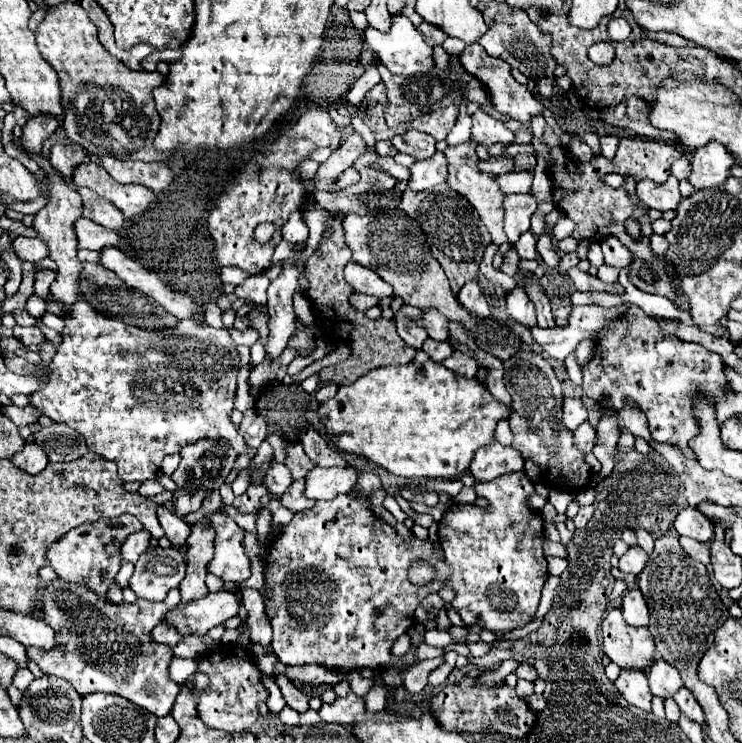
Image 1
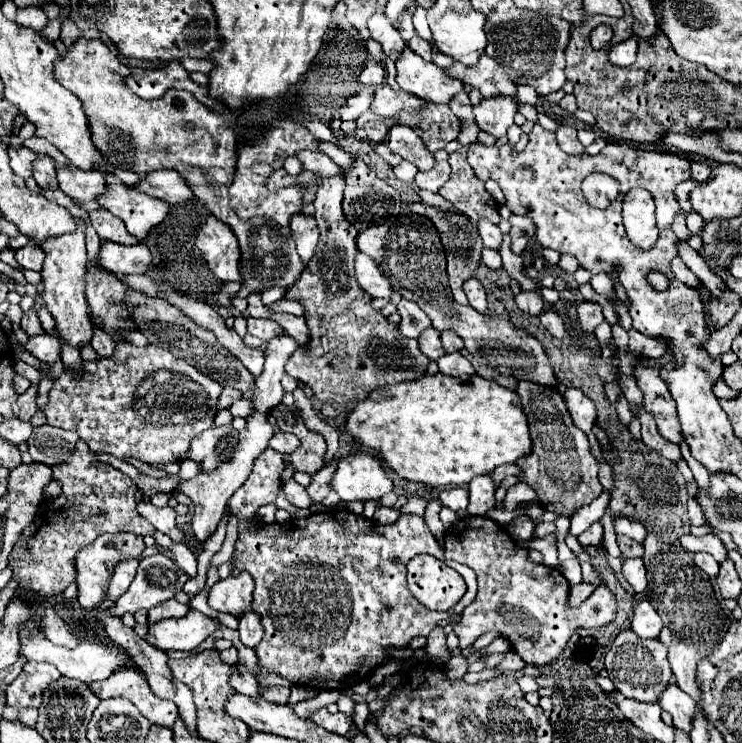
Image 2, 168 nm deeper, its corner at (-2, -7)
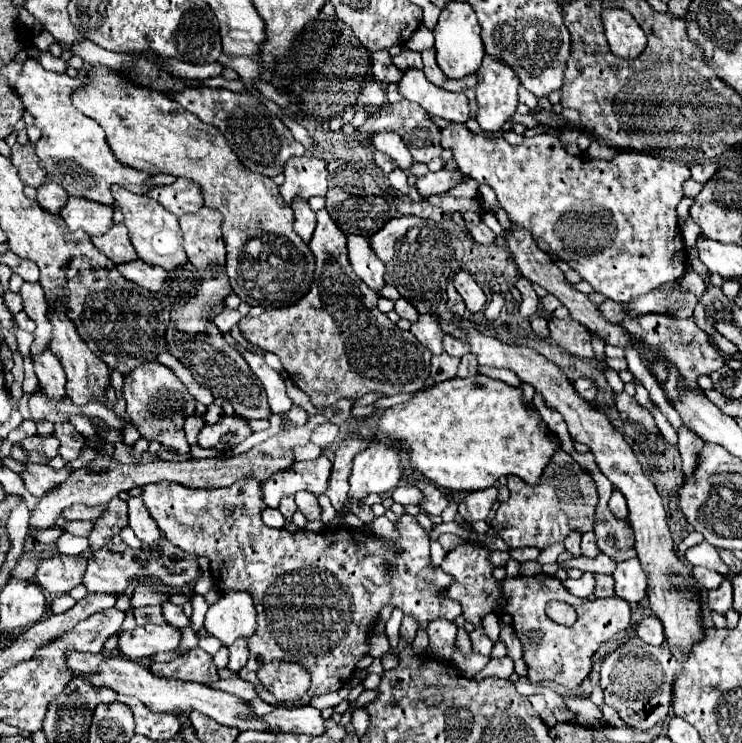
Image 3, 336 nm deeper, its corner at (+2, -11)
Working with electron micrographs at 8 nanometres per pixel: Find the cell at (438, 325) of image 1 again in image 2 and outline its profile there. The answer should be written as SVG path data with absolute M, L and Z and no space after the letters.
M445 331L445 333L441 333L441 341L443 341L443 349L445 349L447 353L461 351L461 349L465 347L463 339L461 339L461 337L457 337L453 331Z

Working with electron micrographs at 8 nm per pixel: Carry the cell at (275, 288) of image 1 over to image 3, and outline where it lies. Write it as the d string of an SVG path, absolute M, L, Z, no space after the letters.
M295 199L291 203L291 209L293 209L293 215L295 215L295 221L293 221L295 233L301 235L303 243L309 243L311 235L315 231L315 213L309 209L305 199Z

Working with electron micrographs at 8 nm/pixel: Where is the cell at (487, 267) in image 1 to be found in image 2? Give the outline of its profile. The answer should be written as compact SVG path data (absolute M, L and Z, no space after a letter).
M481 219L477 223L477 229L479 229L479 235L483 239L483 245L497 251L499 245L501 245L501 231L499 231L499 227L493 225L493 223L489 223L487 219Z

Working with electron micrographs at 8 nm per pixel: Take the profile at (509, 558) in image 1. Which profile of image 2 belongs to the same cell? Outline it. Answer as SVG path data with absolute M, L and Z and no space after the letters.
M467 517L447 529L445 559L471 567L479 581L477 599L463 609L461 621L453 625L461 641L459 649L469 647L487 631L499 631L511 641L515 653L525 663L541 669L561 657L567 641L579 629L605 627L617 615L617 599L607 587L597 587L579 611L567 607L569 583L561 571L529 561L527 549L517 547L511 537L487 517Z

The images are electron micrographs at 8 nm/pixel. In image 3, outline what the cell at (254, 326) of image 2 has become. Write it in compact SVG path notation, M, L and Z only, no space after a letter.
M325 207L317 211L317 229L313 233L313 239L309 241L309 249L315 257L315 273L307 295L303 295L289 307L267 309L259 317L241 317L239 329L243 337L275 353L281 359L283 369L289 373L291 381L309 395L311 403L317 409L327 409L341 399L355 401L367 393L379 393L383 397L389 397L423 389L425 379L429 377L429 351L425 351L425 347L417 343L411 331L401 331L393 321L389 321L385 313L377 309L379 295L365 287L365 283L353 273L347 259L347 235L329 217Z

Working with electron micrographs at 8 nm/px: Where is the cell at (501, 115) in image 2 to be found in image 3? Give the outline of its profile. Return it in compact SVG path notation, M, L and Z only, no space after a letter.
M489 55L483 57L477 75L477 121L485 131L501 131L519 105L519 79L513 75L513 71L509 71L509 67L503 67L503 63L497 63L497 59Z

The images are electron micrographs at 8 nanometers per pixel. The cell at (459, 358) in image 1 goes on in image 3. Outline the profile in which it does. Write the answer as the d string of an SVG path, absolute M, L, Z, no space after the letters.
M441 353L431 359L431 377L433 377L433 381L451 379L457 375L457 367L459 367L459 359L447 357L445 353Z

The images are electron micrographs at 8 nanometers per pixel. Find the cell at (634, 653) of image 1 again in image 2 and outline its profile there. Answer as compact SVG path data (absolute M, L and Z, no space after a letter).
M631 629L621 631L615 637L611 649L605 655L605 669L617 693L643 703L655 703L661 697L661 691L665 691L665 687L669 685L673 675L667 659L667 647L659 639L651 639L651 643L647 643L639 639Z

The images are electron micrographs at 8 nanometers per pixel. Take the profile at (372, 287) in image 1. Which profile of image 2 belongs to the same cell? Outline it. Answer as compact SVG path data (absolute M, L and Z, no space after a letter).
M361 251L355 257L355 275L357 275L361 289L369 293L371 297L389 297L393 293L389 281L381 275L375 261Z

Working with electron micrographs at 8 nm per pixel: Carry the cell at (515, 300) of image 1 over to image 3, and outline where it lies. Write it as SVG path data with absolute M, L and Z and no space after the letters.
M521 277L521 279L515 283L515 287L519 289L519 293L521 293L521 297L523 297L523 301L521 301L521 315L523 315L523 317L533 317L533 315L539 311L539 297L537 297L537 293L533 291L531 281L527 281L525 277Z

